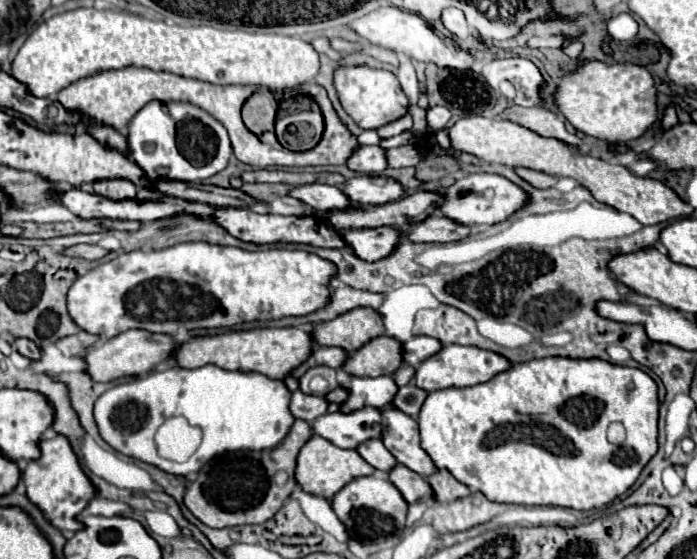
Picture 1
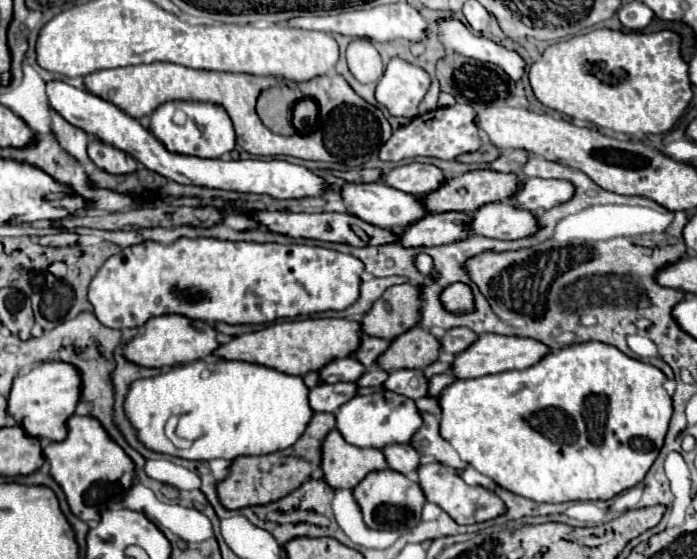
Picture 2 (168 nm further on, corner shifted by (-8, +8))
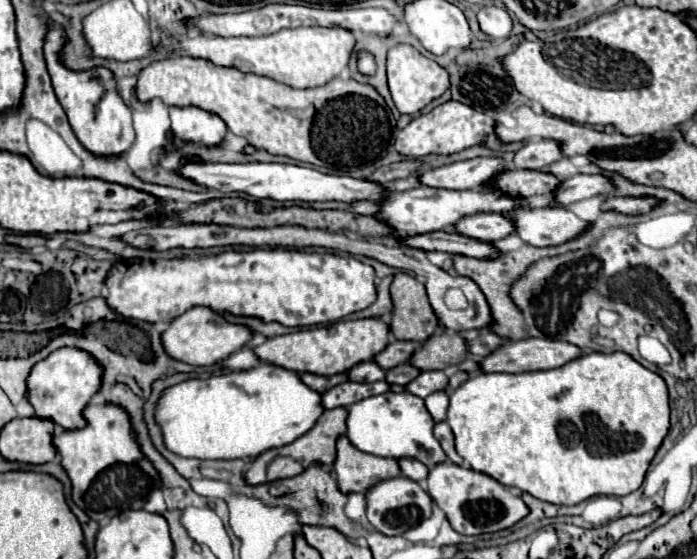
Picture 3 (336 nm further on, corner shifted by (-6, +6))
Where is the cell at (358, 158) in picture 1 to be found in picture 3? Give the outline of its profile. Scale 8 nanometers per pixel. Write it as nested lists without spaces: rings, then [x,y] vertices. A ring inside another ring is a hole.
[[[448,100],[436,106],[432,112],[414,118],[404,130],[398,130],[394,148],[408,158],[422,158],[426,154],[454,154],[482,142],[482,138],[486,138],[492,132],[494,120],[490,116],[480,114],[462,102]]]

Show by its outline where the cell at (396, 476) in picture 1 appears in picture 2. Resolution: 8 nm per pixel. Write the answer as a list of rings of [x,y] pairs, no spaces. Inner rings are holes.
[[[432,462],[432,464],[420,464],[418,466],[418,484],[426,496],[428,502],[434,502],[438,504],[444,512],[448,512],[458,524],[476,524],[476,522],[484,522],[484,520],[490,520],[498,514],[502,514],[506,508],[502,504],[502,500],[482,488],[482,486],[468,486],[464,484],[464,480],[452,470],[452,474],[446,470],[446,466],[438,464],[438,462]]]

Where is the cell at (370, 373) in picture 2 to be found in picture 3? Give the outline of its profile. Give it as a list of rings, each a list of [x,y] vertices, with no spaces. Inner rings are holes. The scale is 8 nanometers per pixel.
[[[400,364],[400,366],[396,366],[396,368],[392,368],[392,370],[388,370],[386,372],[386,382],[388,384],[410,384],[414,378],[418,378],[422,374],[422,370],[418,370],[416,366],[412,366],[412,364]]]

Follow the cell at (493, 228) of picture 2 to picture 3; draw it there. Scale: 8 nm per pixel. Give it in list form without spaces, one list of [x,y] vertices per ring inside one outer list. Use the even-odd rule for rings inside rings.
[[[552,194],[528,198],[524,212],[512,212],[516,234],[532,246],[560,246],[582,236],[590,222],[578,218],[564,206],[550,206]]]

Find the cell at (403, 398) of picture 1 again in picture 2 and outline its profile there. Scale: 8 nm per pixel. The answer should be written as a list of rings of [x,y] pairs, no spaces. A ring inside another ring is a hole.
[[[446,372],[446,374],[436,374],[436,376],[432,376],[430,380],[428,380],[428,392],[426,392],[426,396],[430,396],[430,398],[436,398],[448,384],[452,384],[456,378],[450,374],[450,372]]]

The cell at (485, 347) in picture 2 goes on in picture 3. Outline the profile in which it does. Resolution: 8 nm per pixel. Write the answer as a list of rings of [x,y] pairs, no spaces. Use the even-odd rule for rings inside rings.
[[[526,338],[512,342],[494,350],[482,360],[484,372],[530,372],[530,370],[552,370],[560,368],[584,354],[582,348],[548,338]]]

